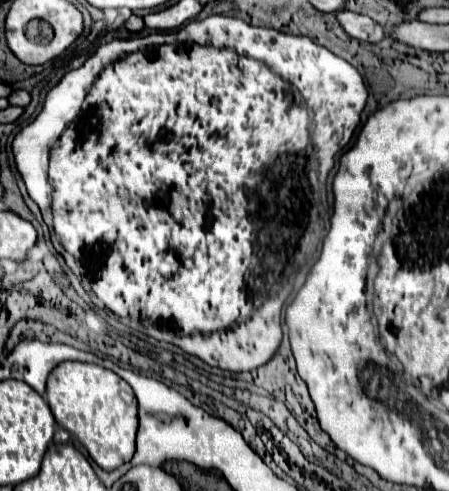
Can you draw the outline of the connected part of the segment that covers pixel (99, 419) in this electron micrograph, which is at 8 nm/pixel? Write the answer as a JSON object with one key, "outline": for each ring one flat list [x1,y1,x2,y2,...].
{"outline":[[63,362,49,374,47,402,57,424,69,430,103,470,115,470,133,458,139,428,137,398,133,388,115,372,97,364]]}

